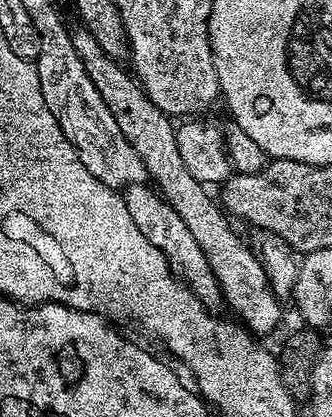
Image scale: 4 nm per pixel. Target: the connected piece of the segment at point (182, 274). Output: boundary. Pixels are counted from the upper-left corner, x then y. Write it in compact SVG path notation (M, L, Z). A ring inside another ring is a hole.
M131 184L124 189L123 199L127 206L127 214L131 214L131 222L139 226L139 234L151 242L151 246L165 255L165 261L169 263L169 271L181 281L185 287L194 292L206 308L216 309L216 304L222 303L221 287L195 238L191 238L191 230L179 218L179 214L168 202L163 199L152 187L145 184Z

